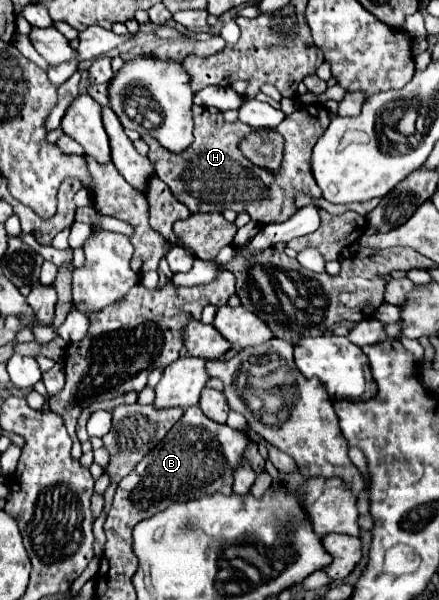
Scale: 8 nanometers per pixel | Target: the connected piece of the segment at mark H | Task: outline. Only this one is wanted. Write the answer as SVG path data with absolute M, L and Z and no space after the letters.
M194 105L194 143L174 155L166 151L162 145L156 143L156 139L142 135L142 141L148 143L150 147L150 163L156 167L158 177L170 187L172 195L180 199L192 213L212 213L212 211L244 211L250 217L262 219L262 225L266 223L280 223L290 219L296 209L294 209L294 195L298 191L310 193L314 197L320 197L320 189L316 181L312 179L312 167L310 167L310 157L312 157L312 147L320 139L320 135L328 129L330 123L330 113L324 107L316 105L306 105L298 109L296 113L288 115L276 131L284 135L286 139L286 151L284 151L284 161L282 169L278 175L272 175L256 165L252 165L238 149L238 143L242 137L246 137L252 129L244 125L242 121L228 123L224 121L222 113L210 107L198 107Z

